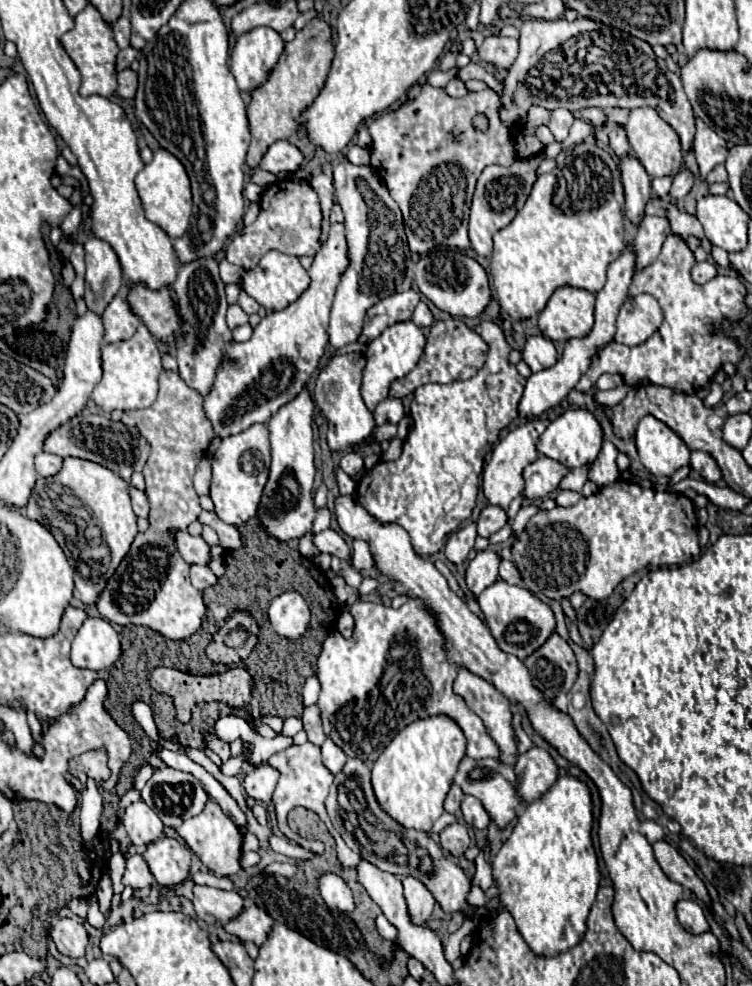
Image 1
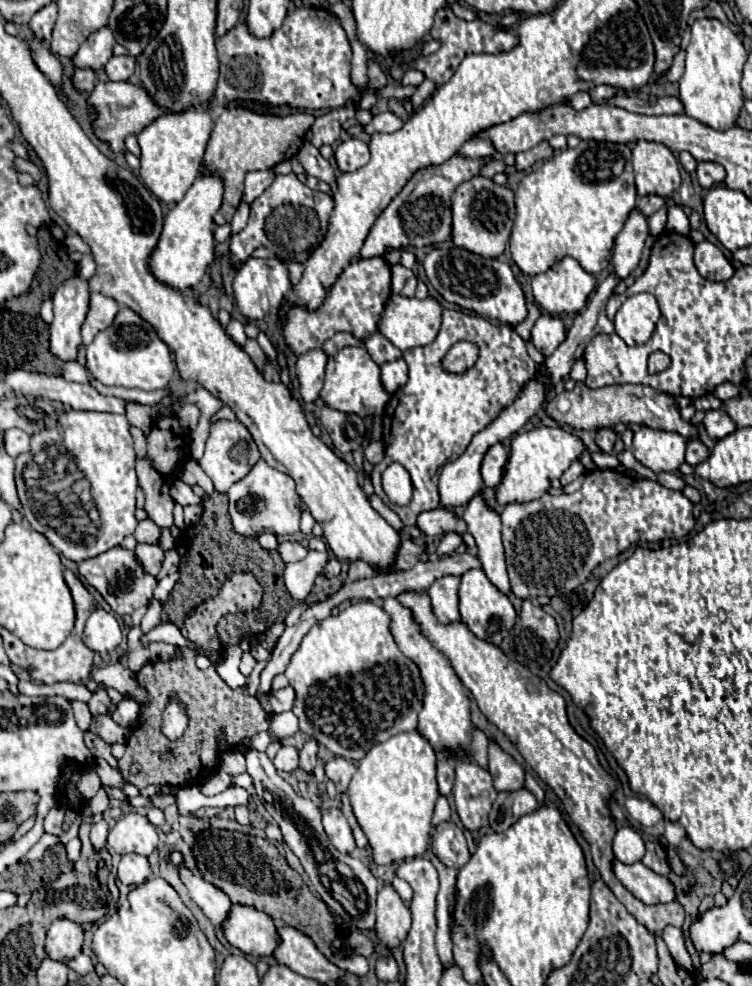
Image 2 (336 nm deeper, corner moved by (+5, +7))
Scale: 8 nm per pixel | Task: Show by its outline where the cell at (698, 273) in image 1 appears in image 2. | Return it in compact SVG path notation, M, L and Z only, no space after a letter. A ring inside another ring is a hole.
M707 240L695 244L695 268L703 278L715 280L715 282L723 282L733 276L731 262L715 244Z

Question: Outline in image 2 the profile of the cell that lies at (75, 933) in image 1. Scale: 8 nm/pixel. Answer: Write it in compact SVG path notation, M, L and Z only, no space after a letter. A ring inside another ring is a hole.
M59 918L47 930L47 956L51 960L69 962L81 954L83 944L83 928L67 918Z

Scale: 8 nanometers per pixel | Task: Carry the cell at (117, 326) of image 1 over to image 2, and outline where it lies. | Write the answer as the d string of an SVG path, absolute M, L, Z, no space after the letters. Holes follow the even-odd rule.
M91 294L89 312L87 312L85 324L81 328L83 344L89 344L97 332L109 328L113 318L117 316L117 312L119 312L119 306L113 298L107 298L103 294Z

